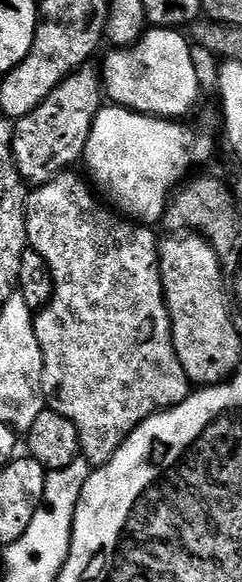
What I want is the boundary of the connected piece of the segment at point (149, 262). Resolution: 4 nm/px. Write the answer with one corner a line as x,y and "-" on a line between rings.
72,170
62,171
51,181
47,181
43,186
36,188
28,196
25,204
25,228
29,234
28,246
41,254
43,261
47,261
47,265
53,274
53,300
43,310
36,312
33,328
43,353
41,391
45,394
47,407
55,413
67,417
68,421
74,422
75,429
78,430
78,439
81,442
80,454
89,464
100,465
106,463
121,448
126,437
141,422
151,418
152,415
156,415
159,411
166,411
169,407
182,403
191,393
191,382
175,353
175,345
173,344
173,326
169,316
169,307
165,304
165,290
161,280
159,235
153,232
156,230
152,226
142,225
128,217
122,217
110,210
108,206
105,208
92,195
94,188
88,182
85,184
79,176
73,174

